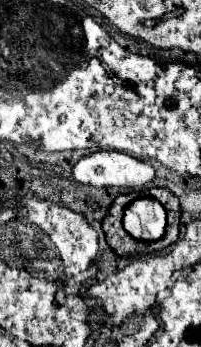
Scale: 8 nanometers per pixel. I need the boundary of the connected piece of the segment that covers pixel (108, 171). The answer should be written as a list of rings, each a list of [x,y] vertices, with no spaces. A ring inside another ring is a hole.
[[[113,149],[85,155],[73,167],[73,179],[93,187],[143,187],[153,177],[155,169],[151,163]]]

